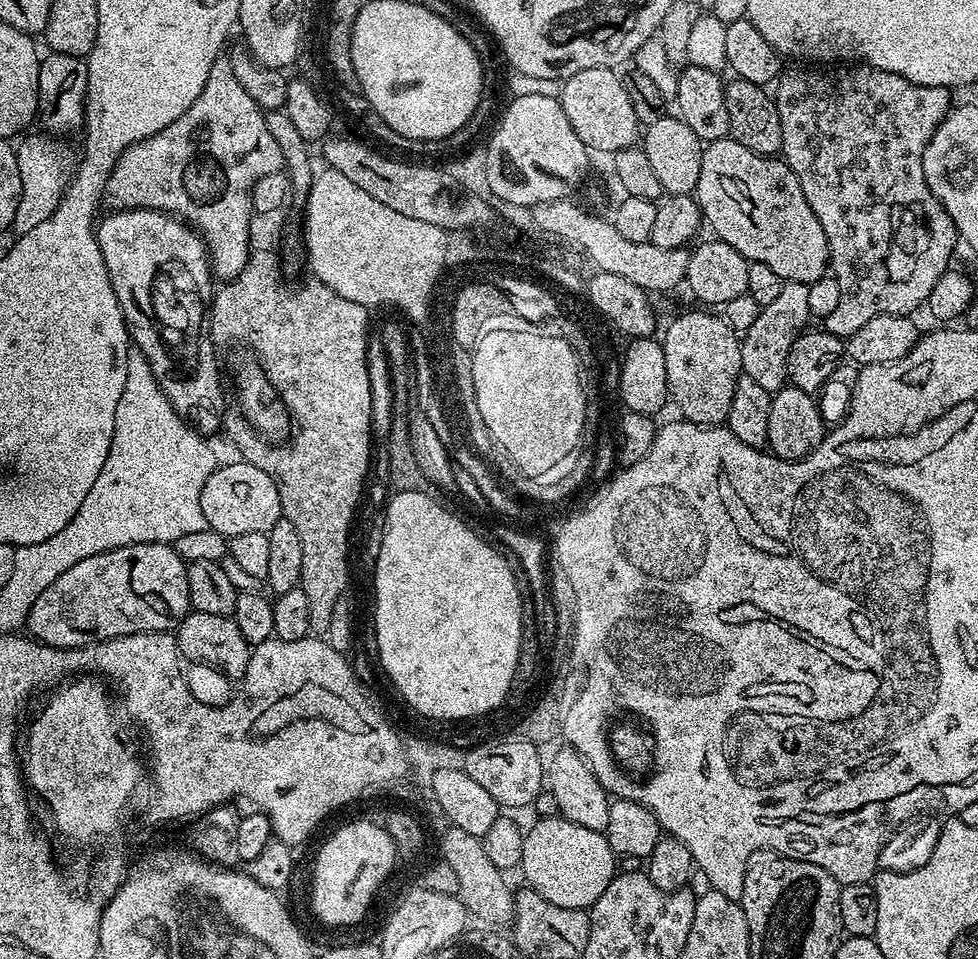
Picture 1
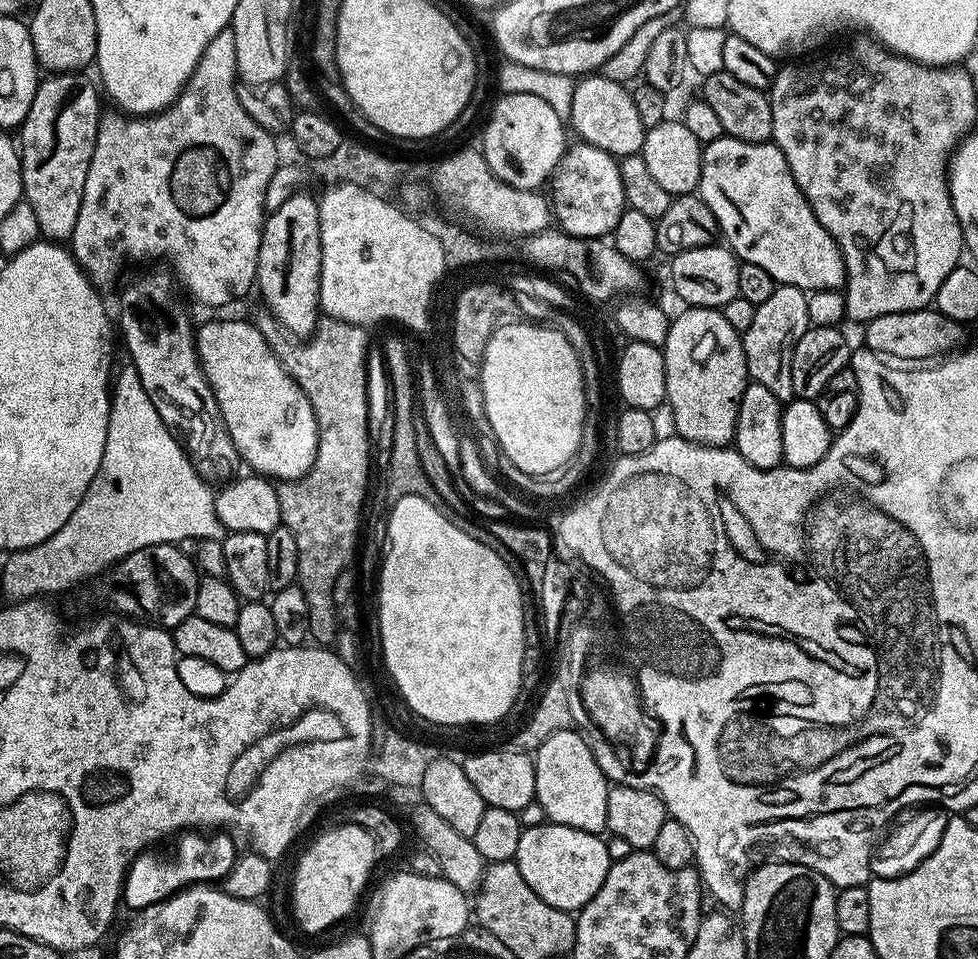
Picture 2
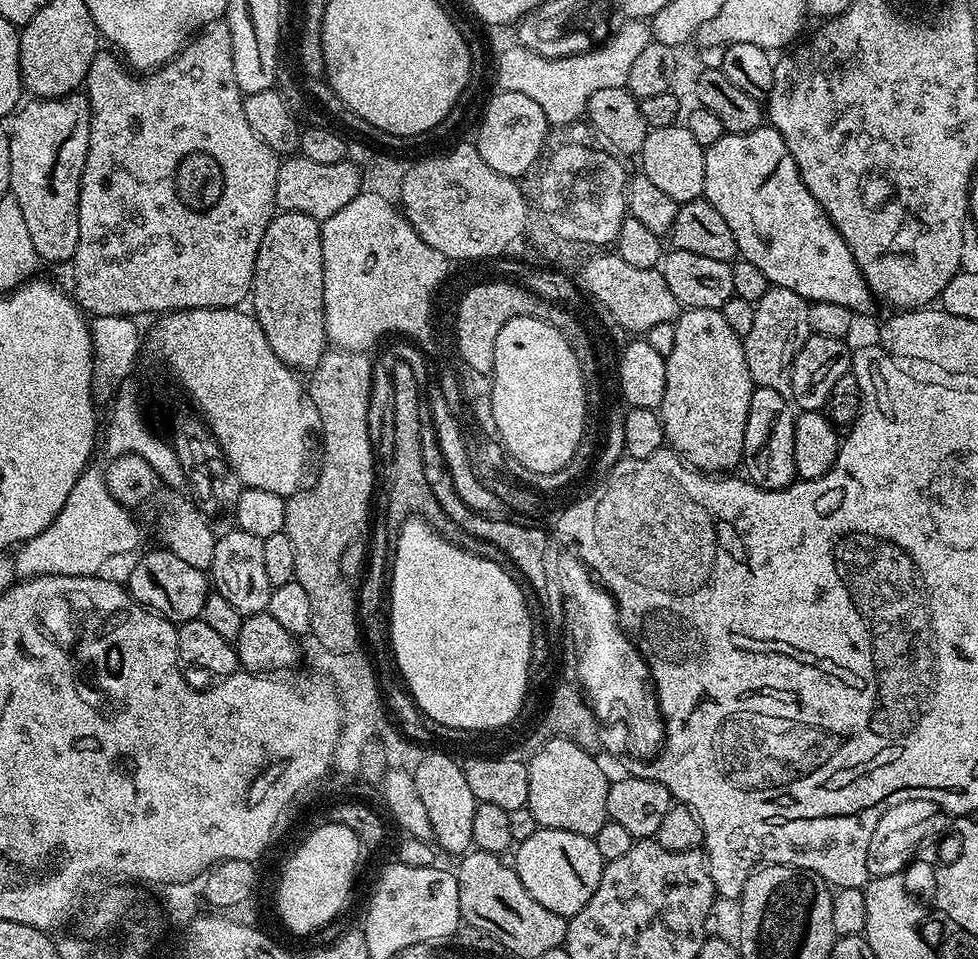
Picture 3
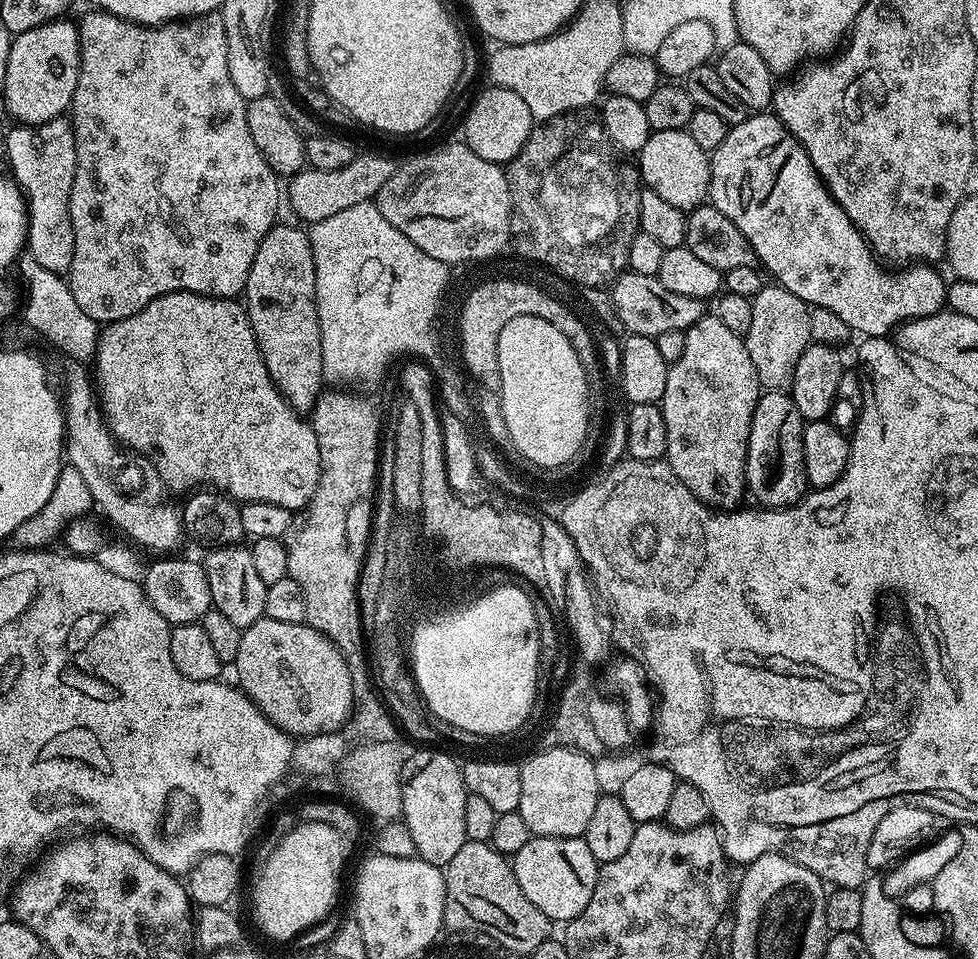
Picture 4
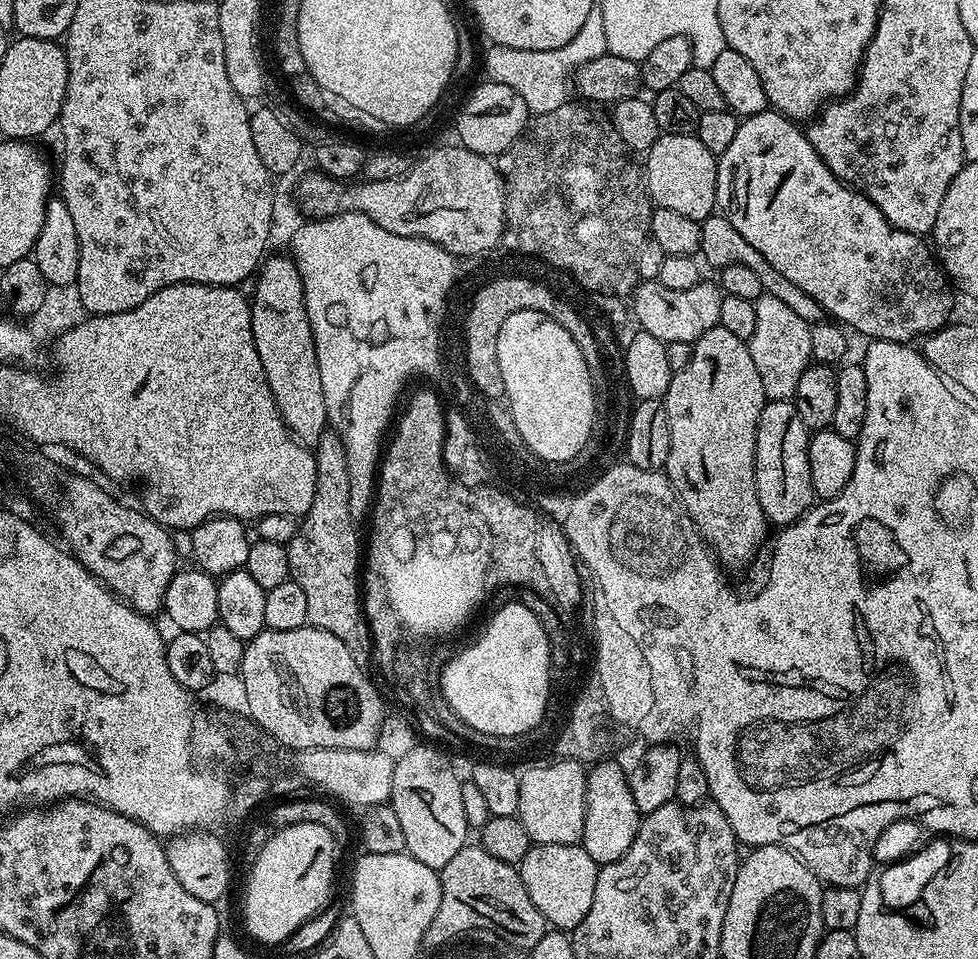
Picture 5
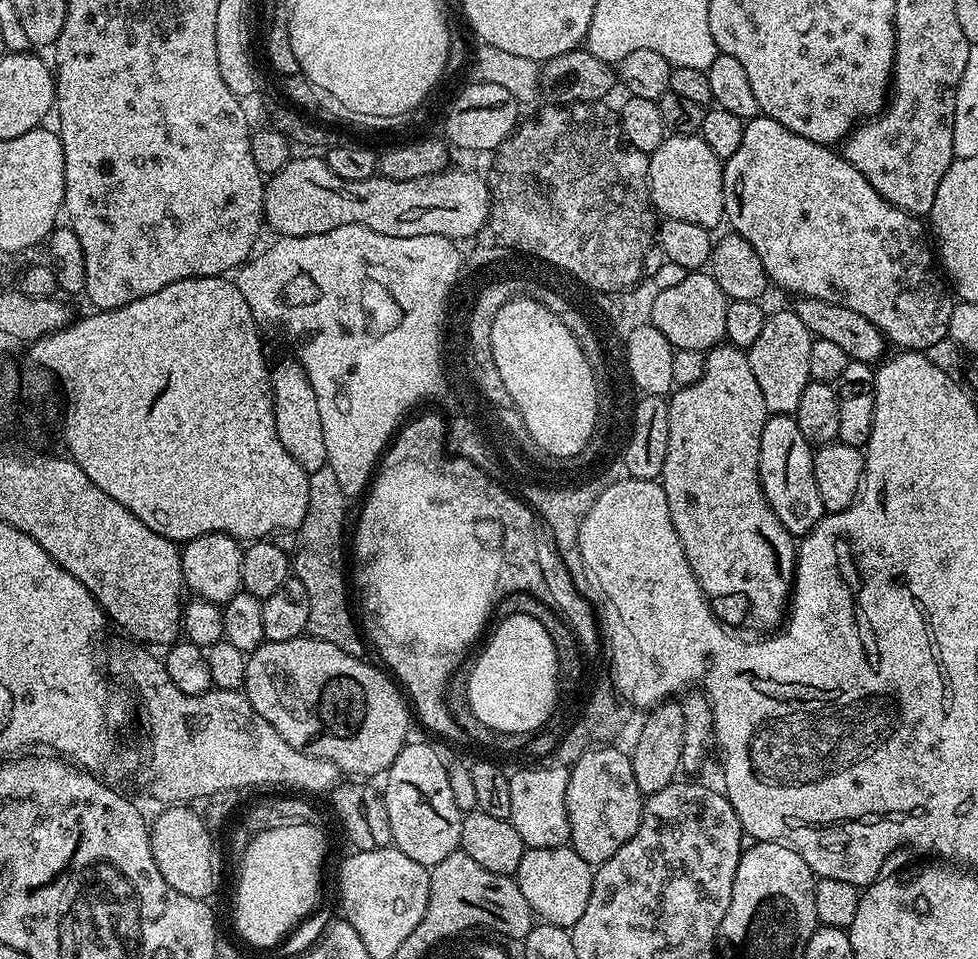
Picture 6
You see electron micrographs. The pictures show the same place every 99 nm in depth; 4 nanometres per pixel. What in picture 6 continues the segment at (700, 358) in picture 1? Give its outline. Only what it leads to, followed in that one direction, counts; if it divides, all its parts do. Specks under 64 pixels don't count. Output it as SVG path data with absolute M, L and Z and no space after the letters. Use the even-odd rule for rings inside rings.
M727 342L708 349L703 357L701 376L692 383L685 383L683 386L677 387L668 400L670 434L668 435L668 453L662 477L670 518L674 522L674 530L682 542L682 550L690 570L694 570L694 578L700 583L705 598L712 605L712 612L729 629L757 628L760 631L757 633L760 634L779 629L785 619L792 594L792 582L796 575L796 549L798 547L792 533L786 530L786 526L782 526L782 522L778 522L778 514L774 514L760 485L760 439L762 438L762 426L768 421L769 415L770 413L766 410L766 402L762 402L762 390L758 390L758 381L755 380L754 374L750 370L750 362L745 349L734 348Z

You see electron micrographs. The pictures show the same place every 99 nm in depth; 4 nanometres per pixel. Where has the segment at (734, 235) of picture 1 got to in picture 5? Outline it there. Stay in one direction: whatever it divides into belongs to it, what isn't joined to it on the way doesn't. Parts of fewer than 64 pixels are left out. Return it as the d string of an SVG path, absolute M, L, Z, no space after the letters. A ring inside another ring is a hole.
M765 110L740 120L738 134L734 134L734 142L730 142L730 150L721 154L716 162L716 203L719 211L728 217L734 230L738 230L738 234L742 234L742 238L746 238L746 242L750 242L750 246L754 246L754 250L758 250L758 254L762 254L762 258L766 258L766 262L770 262L770 266L774 266L774 270L778 270L778 274L786 274L786 278L790 278L790 282L794 282L794 286L798 286L798 290L806 290L806 294L810 294L810 298L814 298L814 302L821 304L825 313L833 321L847 326L853 333L855 333L854 331L861 332L862 335L868 336L867 338L872 340L889 340L906 344L931 336L933 332L937 332L939 328L943 328L953 319L952 294L954 295L954 288L948 276L945 275L940 261L934 255L933 249L928 244L927 248L923 244L925 241L913 232L895 228L882 214L882 210L878 210L878 206L874 206L874 202L867 200L855 188L843 184L828 169L826 162L822 162L822 158L816 153L814 146L802 131L801 125L789 120L780 112Z

